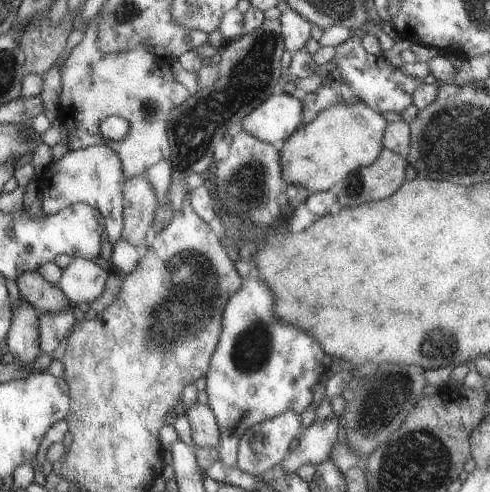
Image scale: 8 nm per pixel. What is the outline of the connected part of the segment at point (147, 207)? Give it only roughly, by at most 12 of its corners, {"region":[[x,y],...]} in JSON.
{"region":[[144,174],[122,186],[121,240],[145,249],[155,192]]}

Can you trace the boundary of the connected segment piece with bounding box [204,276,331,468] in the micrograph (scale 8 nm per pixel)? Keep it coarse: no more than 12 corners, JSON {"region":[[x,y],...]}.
{"region":[[255,276],[223,308],[204,390],[217,460],[301,414],[329,367]]}

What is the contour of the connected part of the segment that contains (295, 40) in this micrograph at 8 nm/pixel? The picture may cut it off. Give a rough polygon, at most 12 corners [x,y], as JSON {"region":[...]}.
{"region":[[285,8],[278,17],[284,50],[303,49],[313,27]]}

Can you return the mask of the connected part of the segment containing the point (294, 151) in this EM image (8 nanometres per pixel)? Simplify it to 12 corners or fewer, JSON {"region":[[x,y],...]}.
{"region":[[327,106],[278,145],[281,180],[329,190],[382,149],[386,120]]}

